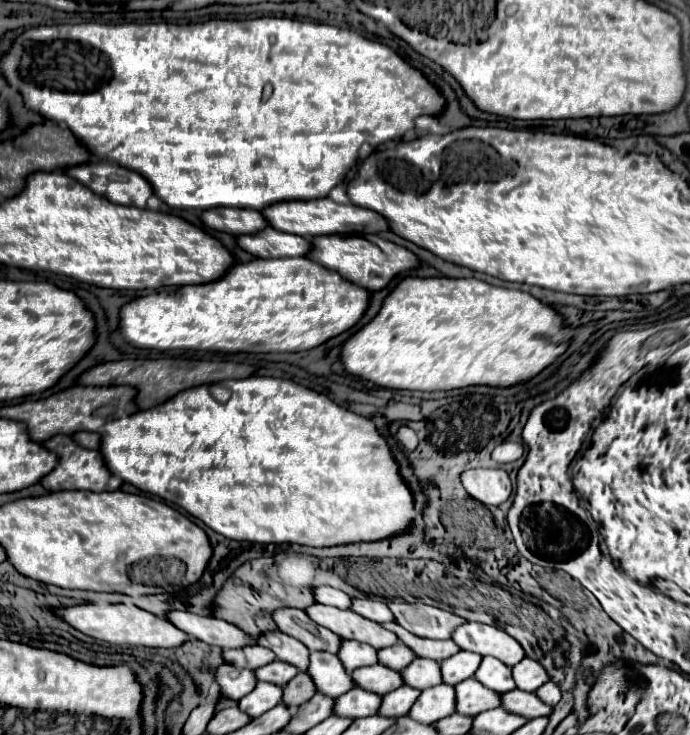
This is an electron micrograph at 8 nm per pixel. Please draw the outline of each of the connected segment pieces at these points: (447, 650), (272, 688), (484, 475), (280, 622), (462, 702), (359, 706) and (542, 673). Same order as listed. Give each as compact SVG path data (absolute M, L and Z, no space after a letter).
M396 622L382 623L382 626L394 632L408 647L412 647L414 653L420 655L420 657L428 657L428 659L434 659L434 661L444 661L444 659L448 659L450 655L454 655L454 653L460 651L460 647L458 647L452 639L448 639L448 641L434 641L434 639L414 637L413 634Z
M258 683L250 695L244 695L238 701L238 707L246 711L250 717L258 717L276 707L282 701L282 693L284 687L278 687L274 683Z
M472 469L462 473L464 489L484 505L502 505L514 491L510 475L502 469Z
M278 609L278 611L274 611L272 617L282 633L298 639L310 651L338 653L338 647L342 645L340 635L334 635L326 627L310 621L306 611L302 611L302 609Z
M466 679L456 685L456 711L462 715L478 715L488 709L496 709L502 705L502 693L490 691L476 679Z
M356 687L354 691L348 691L346 695L340 695L336 699L336 715L346 715L346 717L370 717L378 713L378 707L382 705L382 695L374 695L372 691Z
M524 657L518 665L512 667L512 677L516 681L516 687L522 691L534 691L546 681L550 681L550 675L546 675L546 669L538 661L528 657Z

